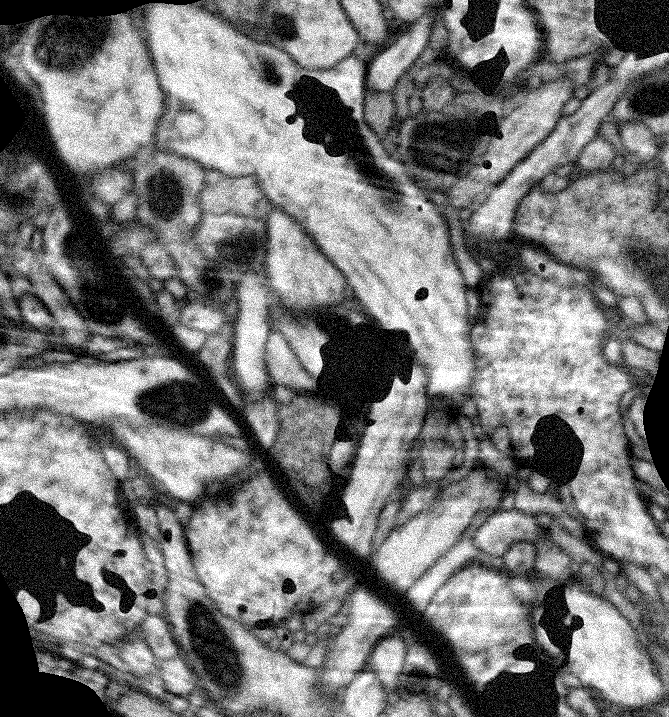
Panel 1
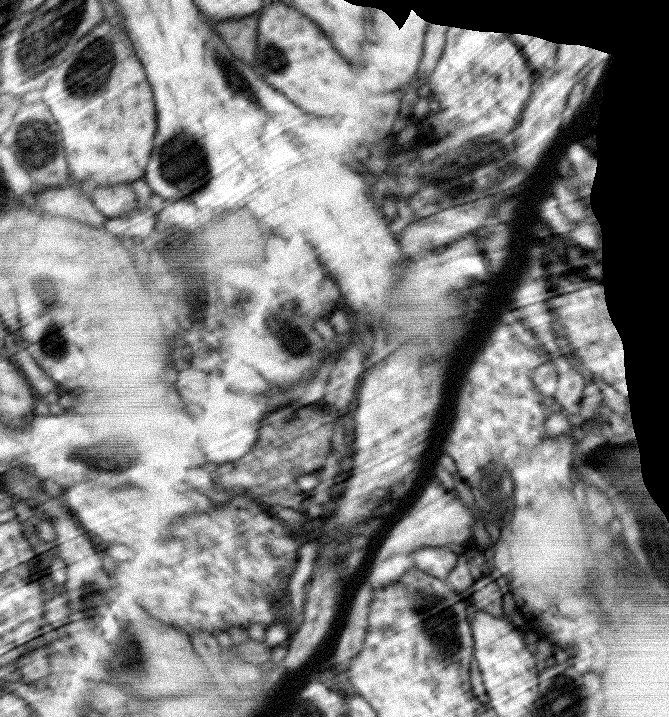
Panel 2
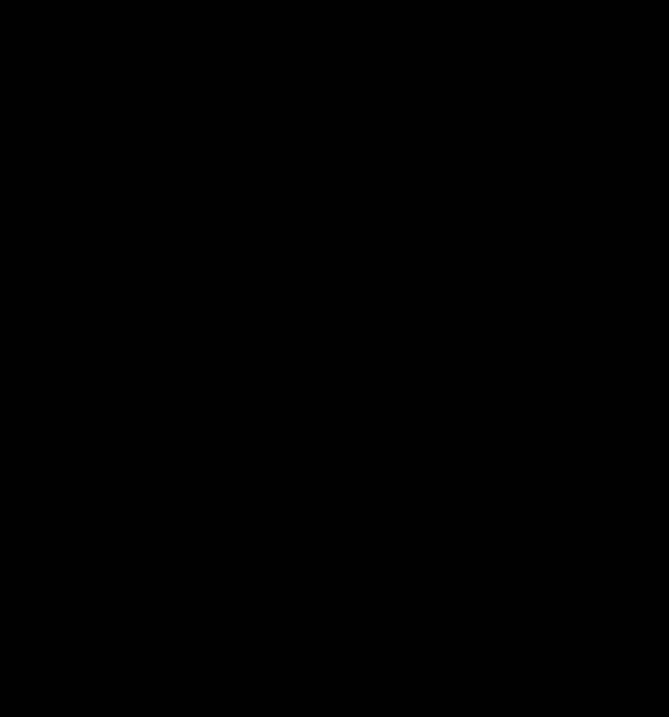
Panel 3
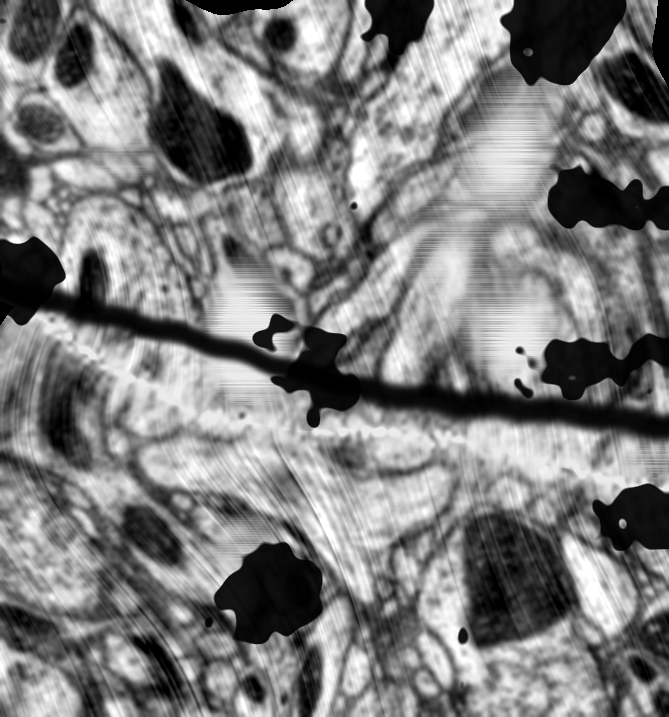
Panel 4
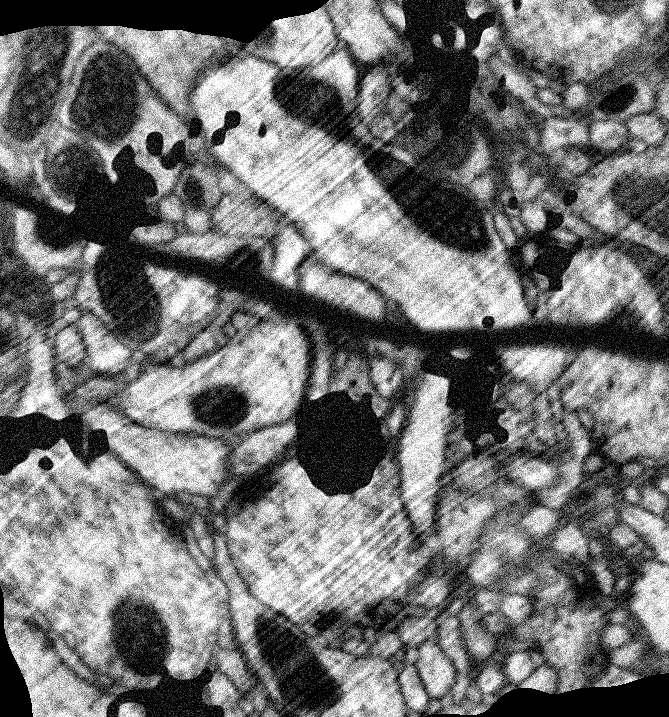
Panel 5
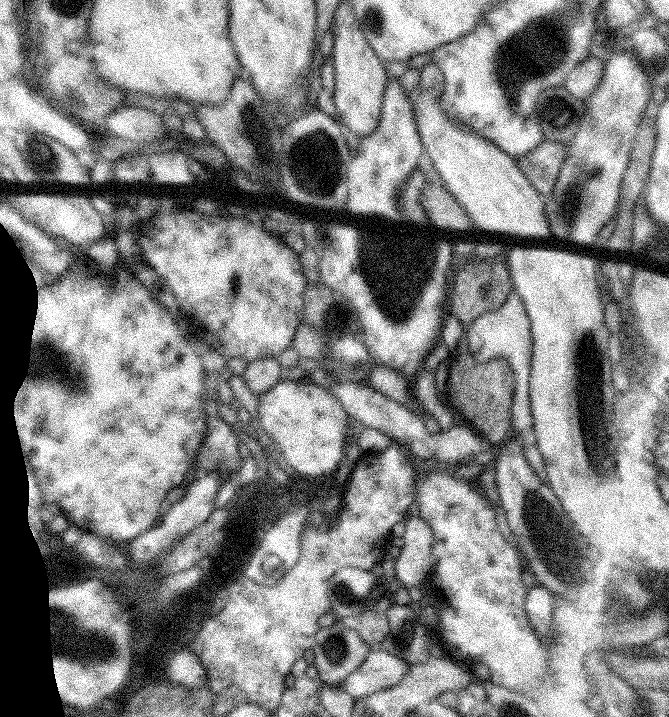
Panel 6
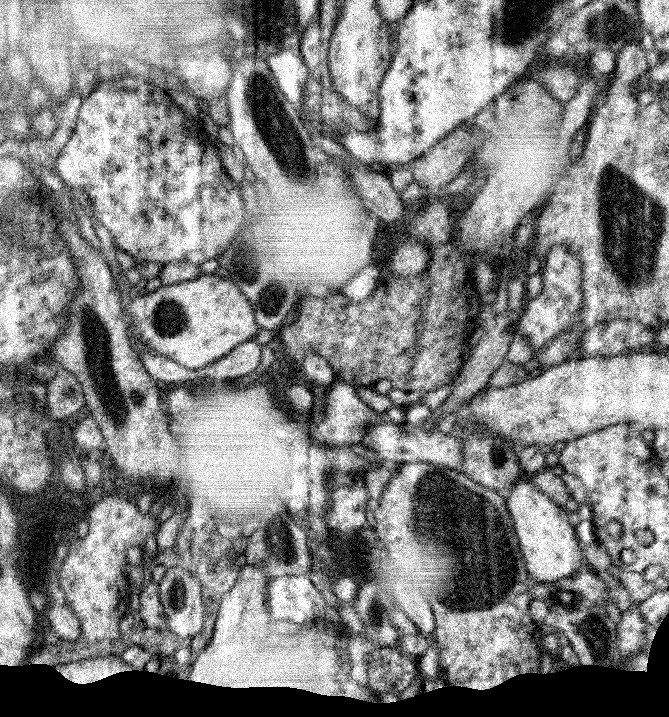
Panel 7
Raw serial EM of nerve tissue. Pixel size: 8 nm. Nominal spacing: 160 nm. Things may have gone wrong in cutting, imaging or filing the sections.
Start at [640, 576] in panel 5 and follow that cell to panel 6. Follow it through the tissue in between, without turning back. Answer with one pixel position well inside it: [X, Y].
[654, 535]

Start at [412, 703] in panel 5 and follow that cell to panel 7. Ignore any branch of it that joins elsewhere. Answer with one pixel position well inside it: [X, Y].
[295, 600]

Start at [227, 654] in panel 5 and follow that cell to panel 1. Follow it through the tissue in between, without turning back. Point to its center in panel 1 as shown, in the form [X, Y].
[179, 679]

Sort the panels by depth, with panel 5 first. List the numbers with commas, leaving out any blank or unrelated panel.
5, 1, 2, 4, 7, 6

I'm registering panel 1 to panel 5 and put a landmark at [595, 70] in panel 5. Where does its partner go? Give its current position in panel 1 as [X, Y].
[617, 83]

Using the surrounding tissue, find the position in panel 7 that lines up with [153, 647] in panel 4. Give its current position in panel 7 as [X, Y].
[100, 569]

